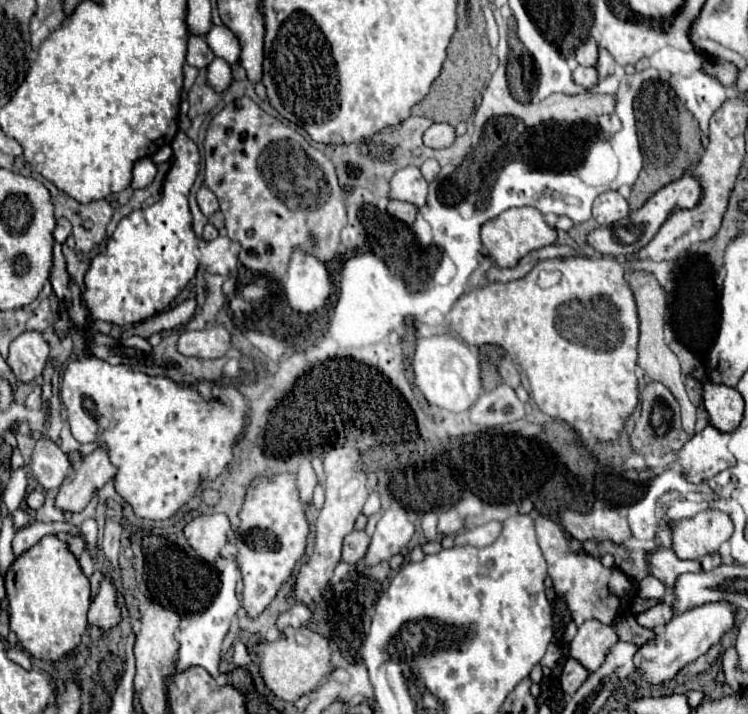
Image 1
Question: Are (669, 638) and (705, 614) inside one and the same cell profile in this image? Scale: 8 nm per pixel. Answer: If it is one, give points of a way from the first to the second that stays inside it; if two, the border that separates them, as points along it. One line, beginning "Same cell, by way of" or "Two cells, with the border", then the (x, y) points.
Same cell, by way of (679, 645)

